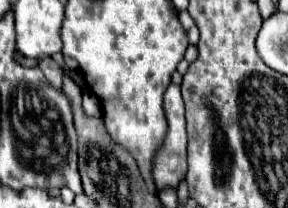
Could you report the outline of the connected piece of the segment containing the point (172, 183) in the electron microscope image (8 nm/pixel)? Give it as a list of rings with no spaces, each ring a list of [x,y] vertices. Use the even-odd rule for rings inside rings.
[[[170,84],[164,92],[164,112],[168,122],[168,134],[156,150],[154,158],[154,184],[162,192],[166,188],[178,190],[180,182],[186,178],[186,120],[184,102],[180,96],[180,86]]]

